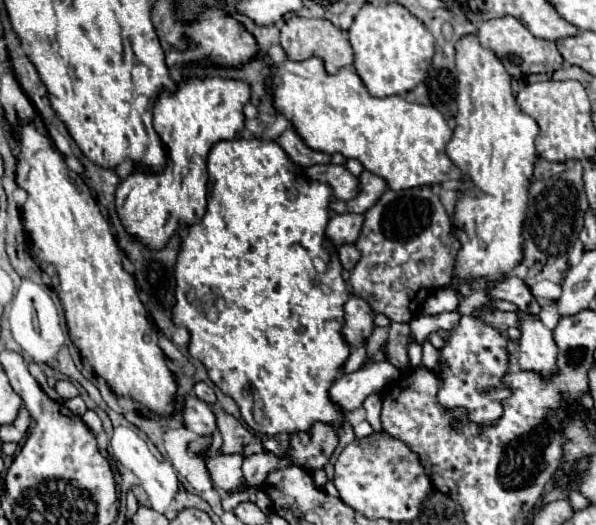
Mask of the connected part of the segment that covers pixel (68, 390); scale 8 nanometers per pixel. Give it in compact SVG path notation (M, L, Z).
M60 380L56 384L56 392L64 398L64 400L70 400L70 398L76 398L78 396L78 388L70 382L70 380Z

